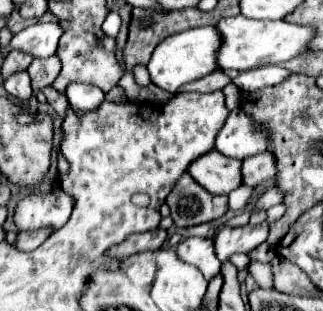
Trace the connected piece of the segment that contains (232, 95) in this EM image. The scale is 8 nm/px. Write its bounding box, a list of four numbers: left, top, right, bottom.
[223,82,241,111]

